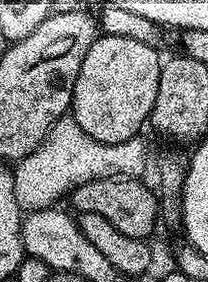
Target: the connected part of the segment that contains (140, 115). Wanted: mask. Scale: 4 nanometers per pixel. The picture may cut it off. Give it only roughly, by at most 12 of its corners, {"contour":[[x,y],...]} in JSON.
{"contour":[[98,36],[83,55],[71,116],[123,143],[159,95],[158,50]]}

